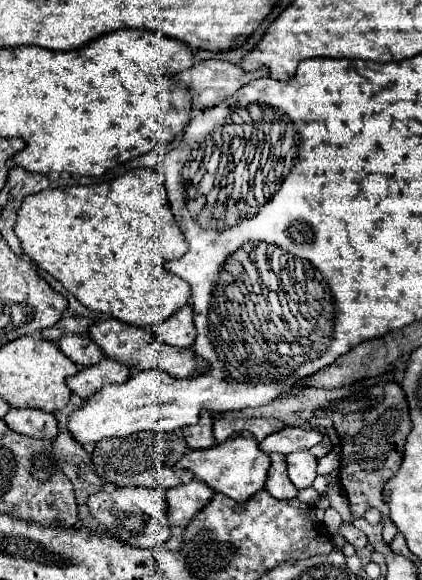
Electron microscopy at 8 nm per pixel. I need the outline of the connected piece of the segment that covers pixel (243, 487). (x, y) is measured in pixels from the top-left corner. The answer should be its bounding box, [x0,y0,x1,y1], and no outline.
[177,434,269,502]

